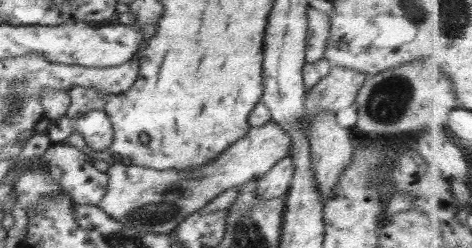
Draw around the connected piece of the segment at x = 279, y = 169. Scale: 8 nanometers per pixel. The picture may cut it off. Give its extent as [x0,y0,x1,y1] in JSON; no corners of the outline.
[255,157,294,200]

